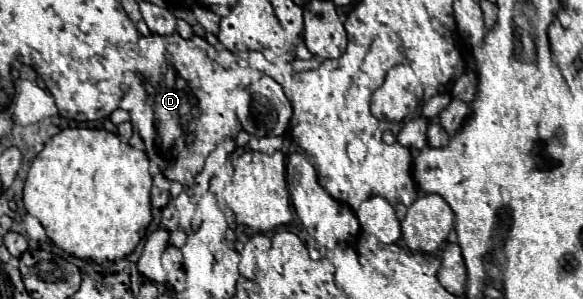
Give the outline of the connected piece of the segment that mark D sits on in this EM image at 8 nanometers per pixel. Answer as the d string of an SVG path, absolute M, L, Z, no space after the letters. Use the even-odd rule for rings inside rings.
M176 33L168 37L148 35L138 39L138 49L138 71L144 97L138 99L138 107L130 109L132 123L142 143L148 147L148 155L154 151L162 159L160 175L188 187L194 175L202 171L206 157L220 143L240 133L242 127L236 119L236 101L242 89L249 89L247 81L249 84L250 80L246 73L240 75L234 69L222 67L210 55L212 49L202 37L182 39ZM230 91L231 100L235 100L232 105L228 101Z

